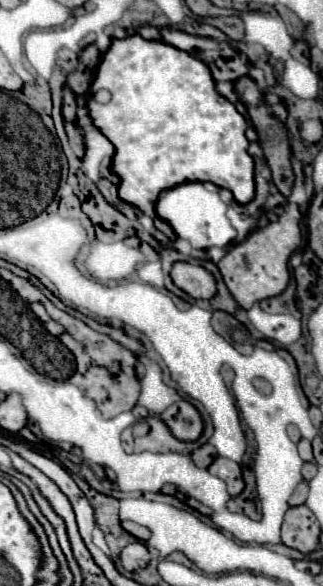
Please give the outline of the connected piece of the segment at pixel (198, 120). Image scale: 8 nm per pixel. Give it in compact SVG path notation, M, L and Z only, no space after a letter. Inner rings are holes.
M139 35L113 39L111 47L101 57L101 63L97 67L95 79L91 83L91 95L93 97L89 97L87 101L91 121L115 145L111 171L121 179L119 197L141 209L145 215L149 215L155 227L171 241L177 239L173 229L153 211L153 203L161 191L187 181L209 181L217 187L231 191L235 201L241 205L253 199L255 179L253 179L253 159L247 153L249 145L245 137L247 123L231 103L223 101L215 93L211 71L203 61L167 43L147 41ZM101 89L109 91L111 95L107 103L99 103L95 99L95 93Z

